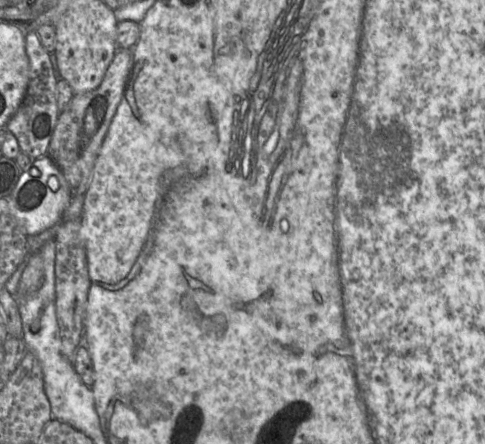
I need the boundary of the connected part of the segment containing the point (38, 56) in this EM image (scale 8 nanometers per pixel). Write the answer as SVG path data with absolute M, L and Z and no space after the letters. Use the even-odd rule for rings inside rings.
M36 31L25 34L25 51L29 60L29 80L22 102L10 117L5 129L17 139L20 150L36 160L47 154L59 111L56 101L56 83L48 52L42 46Z

